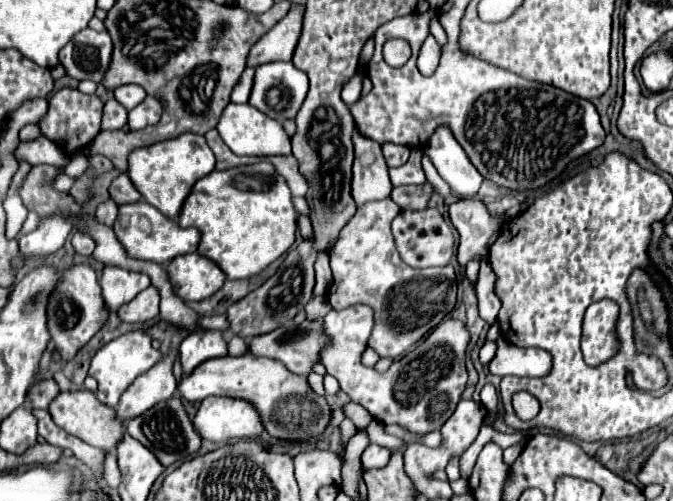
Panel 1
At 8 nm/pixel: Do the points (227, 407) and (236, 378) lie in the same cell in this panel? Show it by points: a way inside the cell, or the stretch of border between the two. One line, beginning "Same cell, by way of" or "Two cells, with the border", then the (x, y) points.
Two cells, with the border (201, 403), (208, 396), (247, 400), (254, 404), (261, 414), (265, 434)

